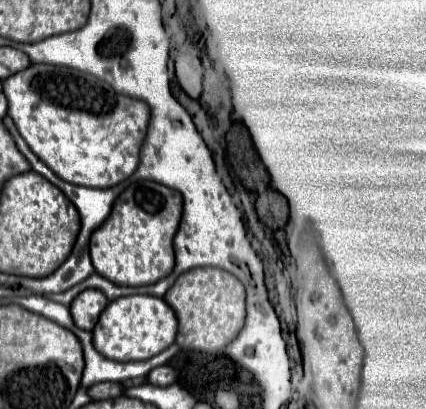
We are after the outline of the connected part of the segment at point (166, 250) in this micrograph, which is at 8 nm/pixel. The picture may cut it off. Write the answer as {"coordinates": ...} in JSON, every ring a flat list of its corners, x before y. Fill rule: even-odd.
{"coordinates":[[130,183,116,199,110,217,90,237,96,273,116,285,150,285,174,269,174,235,182,217,182,195,162,183]]}

